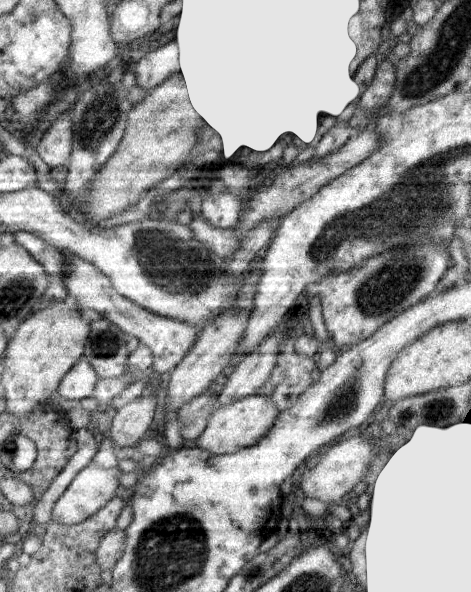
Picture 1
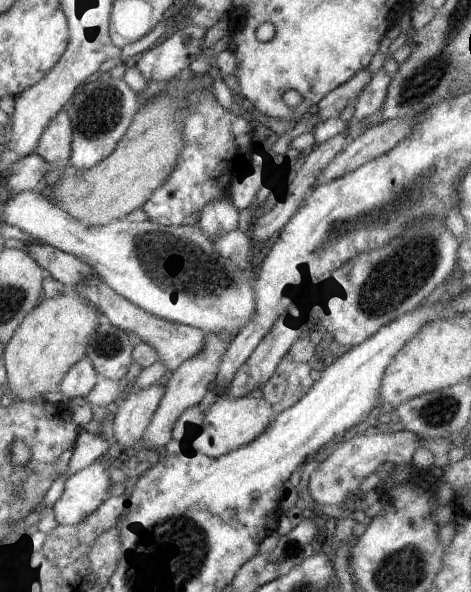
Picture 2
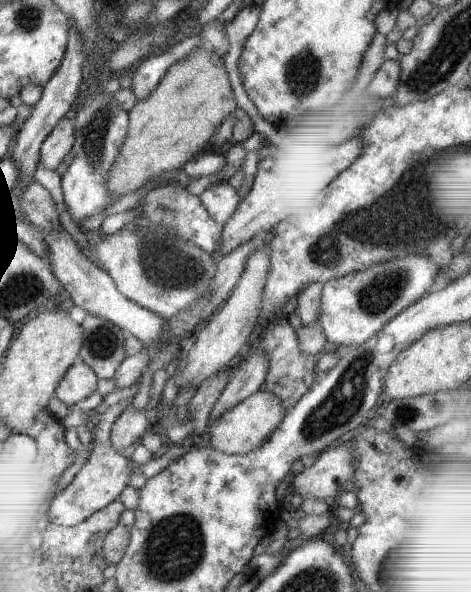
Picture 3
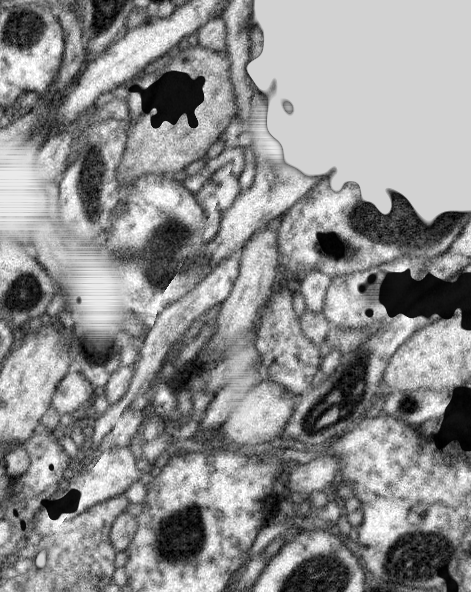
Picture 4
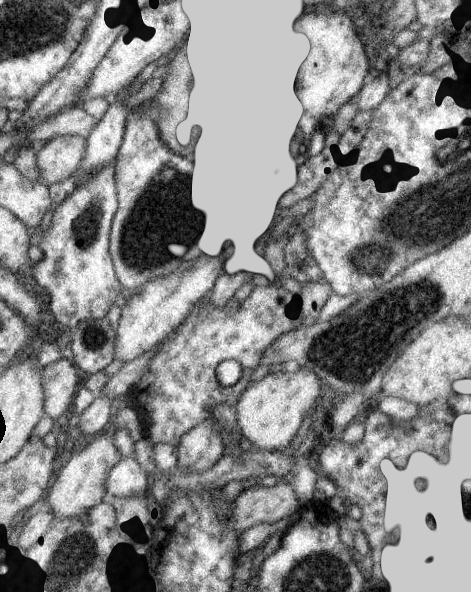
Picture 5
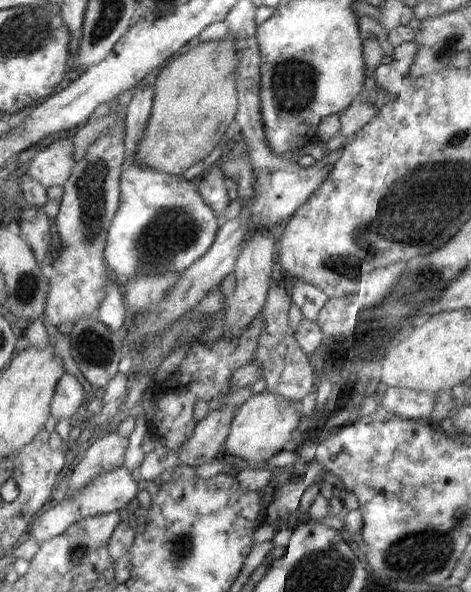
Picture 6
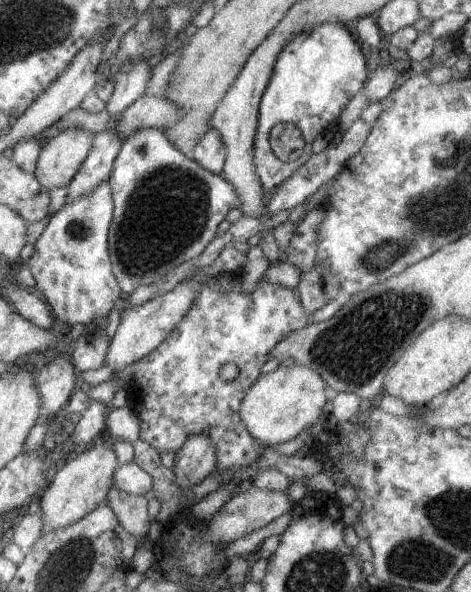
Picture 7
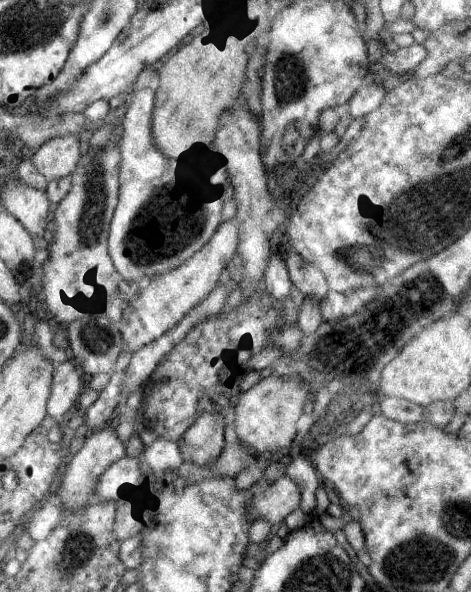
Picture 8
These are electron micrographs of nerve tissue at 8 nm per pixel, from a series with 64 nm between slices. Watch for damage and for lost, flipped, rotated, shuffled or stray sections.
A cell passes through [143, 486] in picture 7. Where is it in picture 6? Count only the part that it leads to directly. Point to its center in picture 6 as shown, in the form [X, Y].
[112, 493]

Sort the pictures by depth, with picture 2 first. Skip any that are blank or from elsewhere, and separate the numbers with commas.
2, 1, 3, 4, 6, 8, 5, 7

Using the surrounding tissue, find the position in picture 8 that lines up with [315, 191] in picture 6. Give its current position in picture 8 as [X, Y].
[317, 181]

